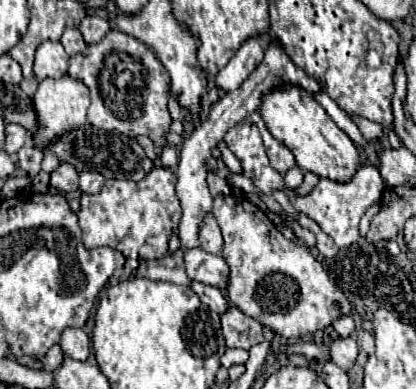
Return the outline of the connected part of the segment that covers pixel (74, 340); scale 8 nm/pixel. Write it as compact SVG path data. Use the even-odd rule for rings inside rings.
M65 328L61 334L61 350L73 360L87 360L89 356L89 336L81 328Z

